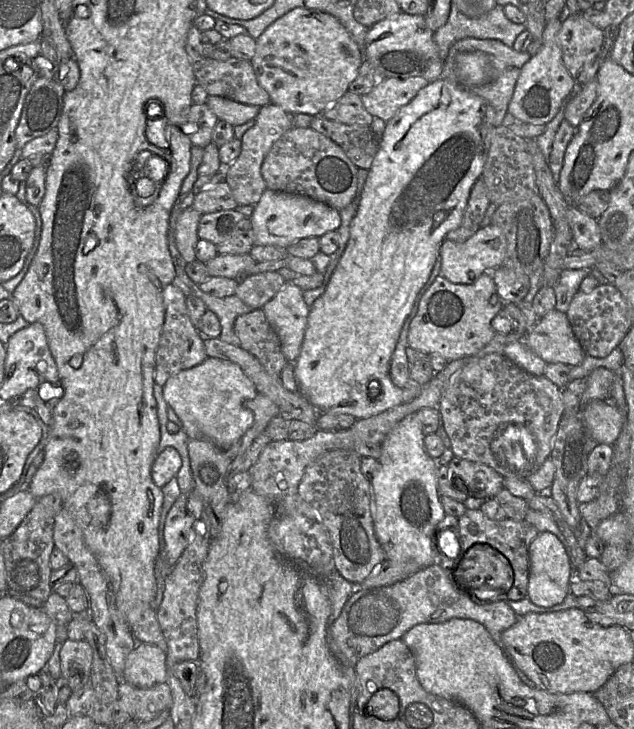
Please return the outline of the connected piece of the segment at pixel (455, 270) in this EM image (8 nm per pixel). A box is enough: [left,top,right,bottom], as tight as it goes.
[439,225,506,285]

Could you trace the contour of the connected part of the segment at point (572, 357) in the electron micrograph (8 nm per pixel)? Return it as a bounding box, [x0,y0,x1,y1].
[522,308,586,366]

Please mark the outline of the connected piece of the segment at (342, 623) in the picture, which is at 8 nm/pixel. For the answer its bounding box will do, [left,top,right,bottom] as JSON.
[329,564,536,688]

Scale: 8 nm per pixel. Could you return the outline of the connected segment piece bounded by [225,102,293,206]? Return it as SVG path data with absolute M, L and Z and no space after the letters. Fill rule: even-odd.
M270 102L260 108L254 125L243 134L240 155L229 166L225 166L225 182L238 205L256 205L267 189L261 174L262 163L273 144L292 128L292 115Z

